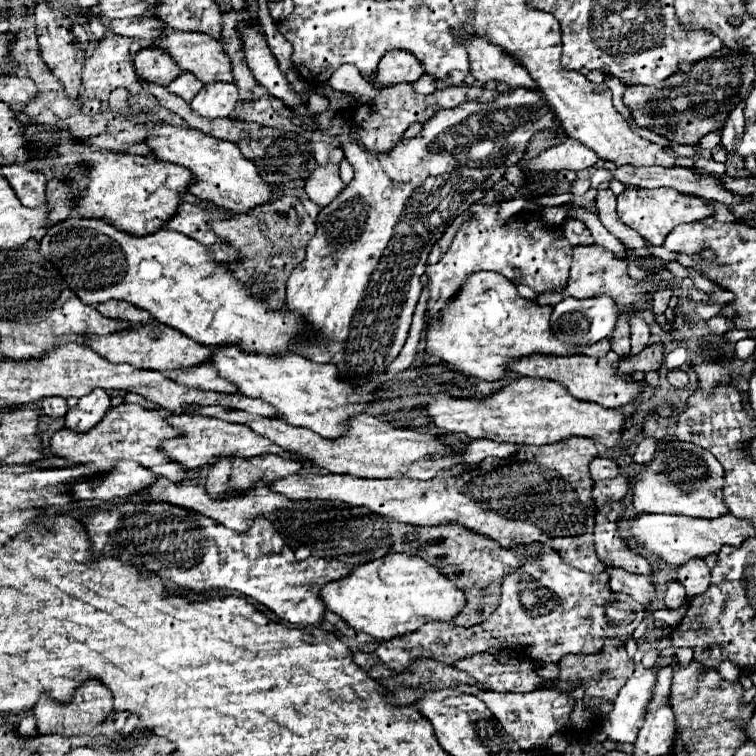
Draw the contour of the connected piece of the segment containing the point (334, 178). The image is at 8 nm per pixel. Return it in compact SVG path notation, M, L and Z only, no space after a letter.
M340 164L316 166L312 176L306 180L306 194L318 206L328 206L340 192L344 184L340 180Z

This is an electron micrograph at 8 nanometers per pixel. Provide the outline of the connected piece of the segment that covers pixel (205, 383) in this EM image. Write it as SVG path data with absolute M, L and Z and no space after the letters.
M212 364L188 368L188 372L166 372L166 376L178 380L184 386L192 386L198 390L214 390L214 392L226 392L226 394L238 392L238 388L230 380L222 378Z

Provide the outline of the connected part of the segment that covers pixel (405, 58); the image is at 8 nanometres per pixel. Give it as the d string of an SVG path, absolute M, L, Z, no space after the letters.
M388 52L378 64L374 84L384 88L400 82L416 82L422 74L422 66L410 56L410 52Z

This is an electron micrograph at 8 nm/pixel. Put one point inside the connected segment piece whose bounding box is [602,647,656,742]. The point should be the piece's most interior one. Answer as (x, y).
(624, 722)

